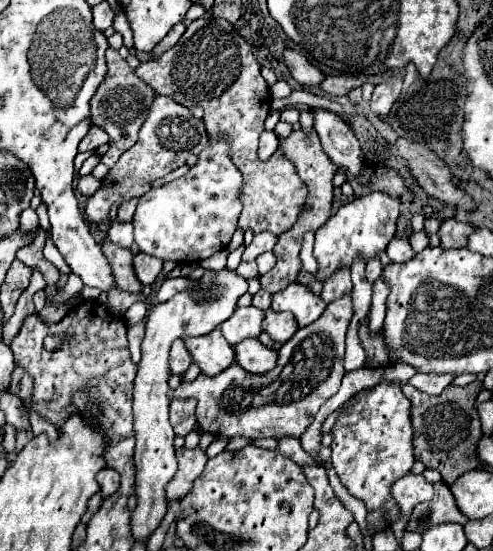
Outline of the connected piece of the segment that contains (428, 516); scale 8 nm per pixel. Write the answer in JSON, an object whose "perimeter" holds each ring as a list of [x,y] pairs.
{"perimeter":[[[444,481],[434,483],[434,497],[430,501],[424,501],[414,507],[406,531],[420,533],[424,535],[430,527],[440,525],[440,523],[458,523],[464,525],[468,521],[466,515],[456,507],[454,497]]]}

